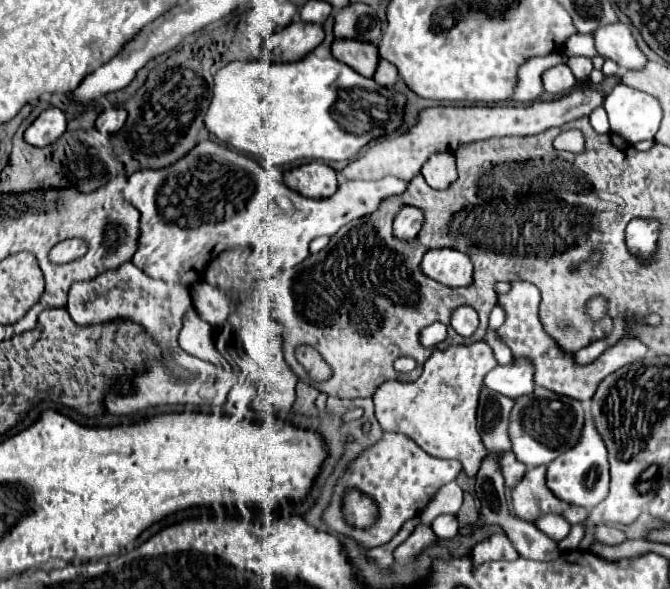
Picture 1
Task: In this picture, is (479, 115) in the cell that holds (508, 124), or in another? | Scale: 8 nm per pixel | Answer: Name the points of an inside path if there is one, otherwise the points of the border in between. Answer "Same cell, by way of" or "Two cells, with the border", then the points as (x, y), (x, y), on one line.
Same cell, by way of (501, 123)

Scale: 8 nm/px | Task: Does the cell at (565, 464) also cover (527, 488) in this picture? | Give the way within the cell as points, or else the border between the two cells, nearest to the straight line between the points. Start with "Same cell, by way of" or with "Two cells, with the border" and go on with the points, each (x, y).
Two cells, with the border (547, 466), (545, 480), (548, 489), (560, 501), (570, 505), (577, 505), (578, 507), (585, 507), (589, 510)

